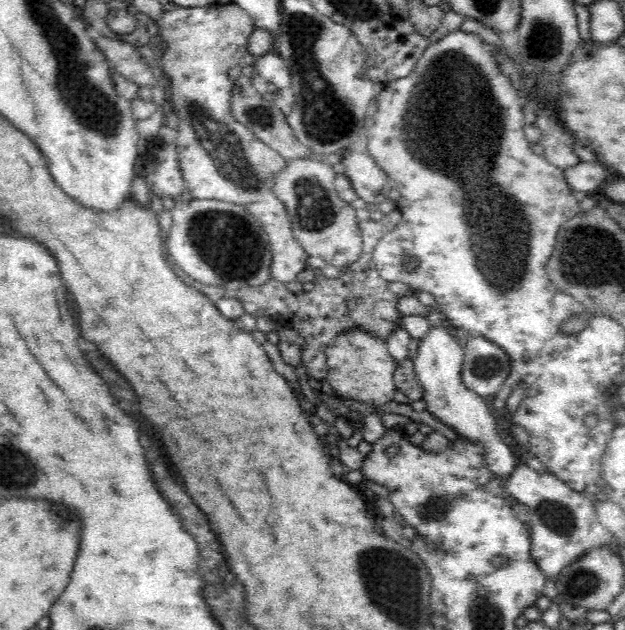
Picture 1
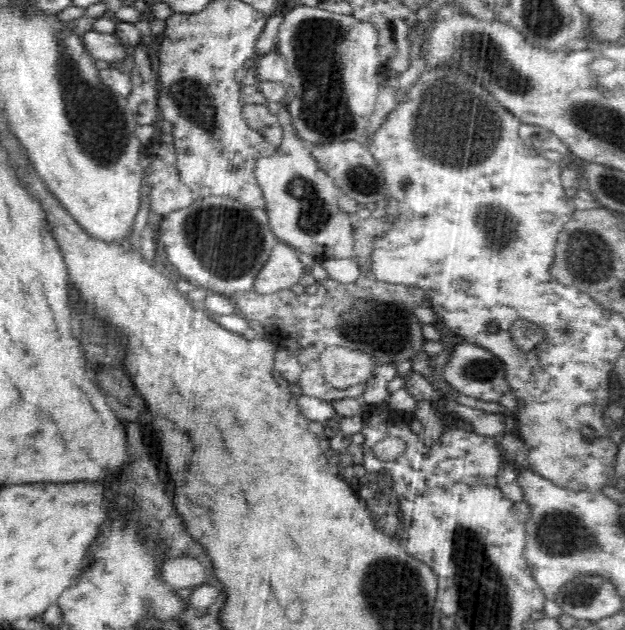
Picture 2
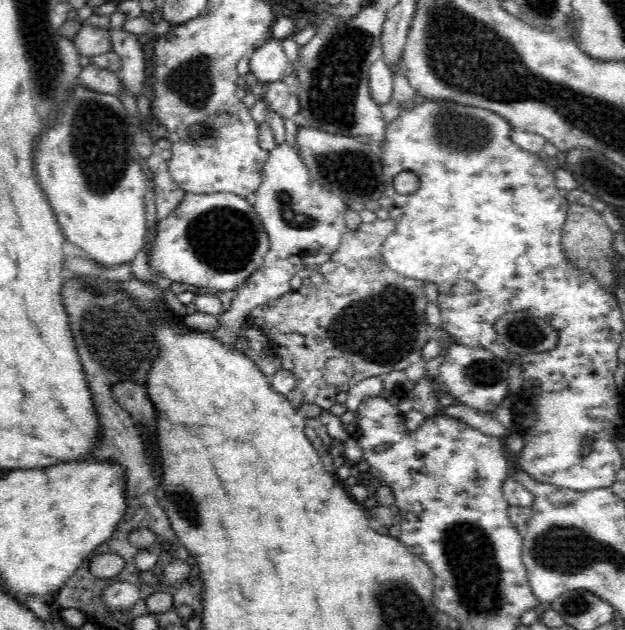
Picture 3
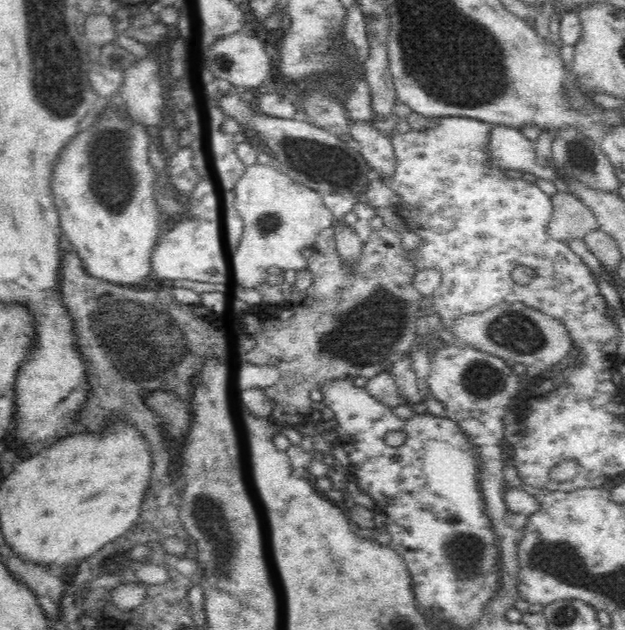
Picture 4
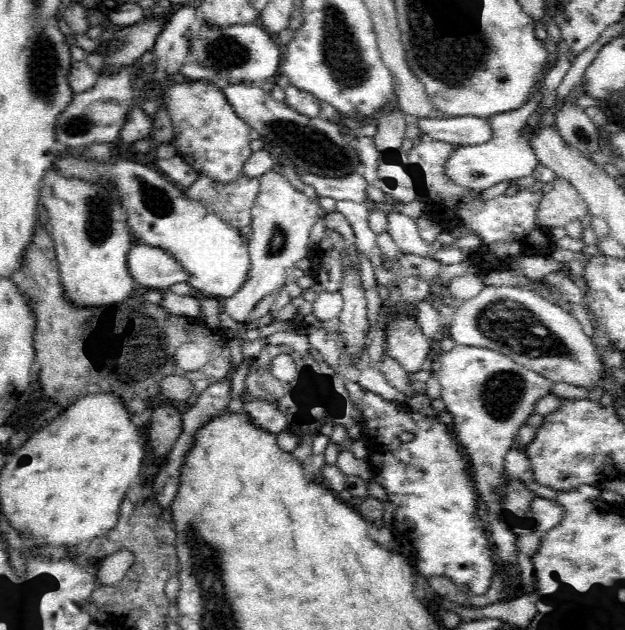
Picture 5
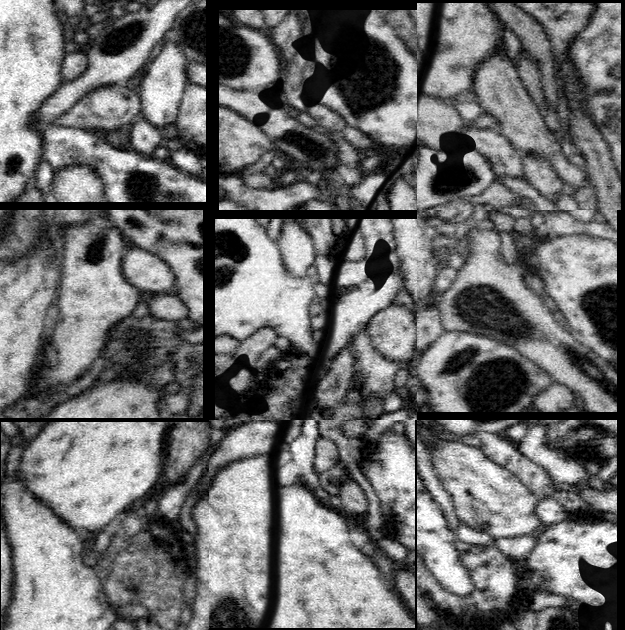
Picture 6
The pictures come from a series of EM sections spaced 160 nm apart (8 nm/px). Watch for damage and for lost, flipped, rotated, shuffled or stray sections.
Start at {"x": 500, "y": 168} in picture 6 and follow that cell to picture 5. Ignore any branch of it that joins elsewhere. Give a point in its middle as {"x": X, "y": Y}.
{"x": 466, "y": 131}

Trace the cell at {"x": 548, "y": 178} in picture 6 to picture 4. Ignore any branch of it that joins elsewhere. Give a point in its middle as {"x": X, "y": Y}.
{"x": 572, "y": 221}

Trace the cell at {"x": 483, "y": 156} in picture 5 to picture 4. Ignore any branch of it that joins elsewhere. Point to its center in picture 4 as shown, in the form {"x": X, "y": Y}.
{"x": 509, "y": 149}

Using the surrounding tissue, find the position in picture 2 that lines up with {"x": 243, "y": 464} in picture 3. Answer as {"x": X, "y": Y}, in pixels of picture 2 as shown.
{"x": 243, "y": 464}

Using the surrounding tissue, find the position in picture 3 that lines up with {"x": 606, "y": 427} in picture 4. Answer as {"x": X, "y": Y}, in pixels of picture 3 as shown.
{"x": 610, "y": 426}

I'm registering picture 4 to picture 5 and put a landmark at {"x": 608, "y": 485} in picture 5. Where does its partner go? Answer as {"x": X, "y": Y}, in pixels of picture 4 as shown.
{"x": 603, "y": 486}

